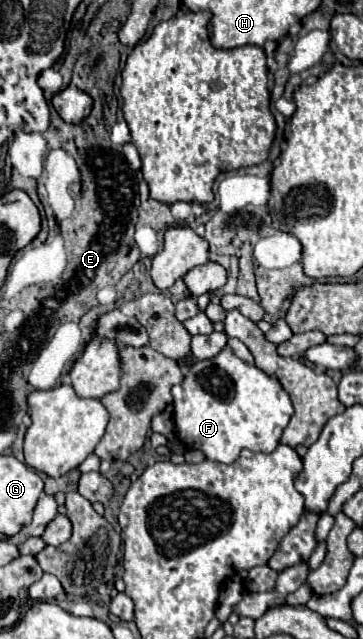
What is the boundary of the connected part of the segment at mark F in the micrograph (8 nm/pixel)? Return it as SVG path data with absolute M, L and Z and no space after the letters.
M225 346L215 358L191 366L185 380L173 386L177 436L187 448L201 450L207 460L233 464L243 448L273 452L293 414L291 398L275 376L243 362Z

